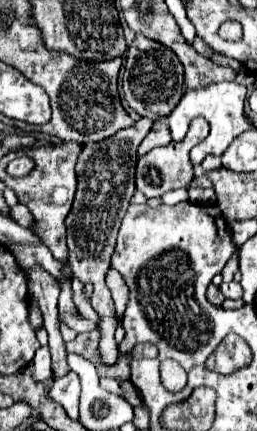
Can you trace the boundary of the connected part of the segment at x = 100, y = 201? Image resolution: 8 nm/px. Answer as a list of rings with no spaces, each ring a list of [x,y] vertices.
[[[140,118],[134,126],[124,128],[116,132],[114,136],[98,142],[98,144],[86,144],[82,146],[82,152],[78,156],[76,164],[76,196],[72,202],[72,210],[66,218],[68,228],[68,248],[70,248],[70,268],[74,278],[82,282],[92,282],[94,290],[90,296],[90,304],[100,316],[100,322],[96,324],[100,330],[100,360],[104,364],[116,364],[118,362],[118,344],[114,340],[114,330],[118,326],[114,318],[114,302],[110,296],[110,290],[106,288],[106,272],[110,268],[110,256],[114,252],[118,228],[122,222],[122,216],[126,214],[130,206],[130,198],[136,190],[134,186],[134,168],[136,168],[136,150],[140,142],[144,140],[146,132],[150,130],[152,120]]]

